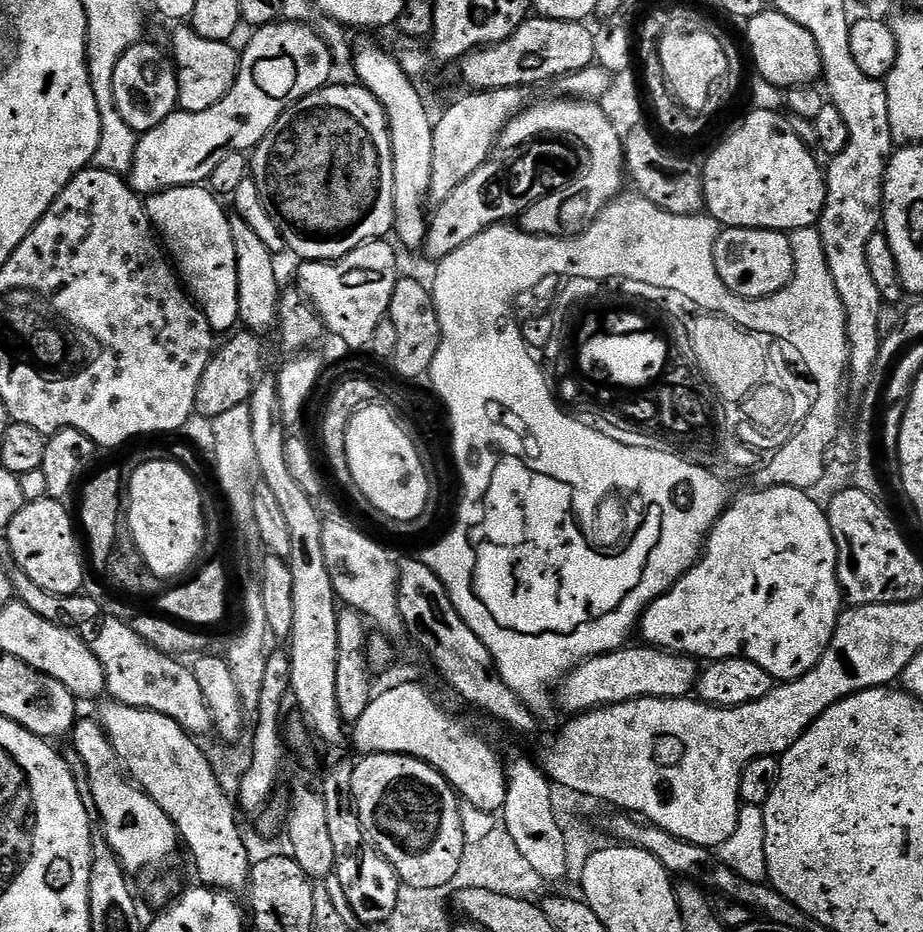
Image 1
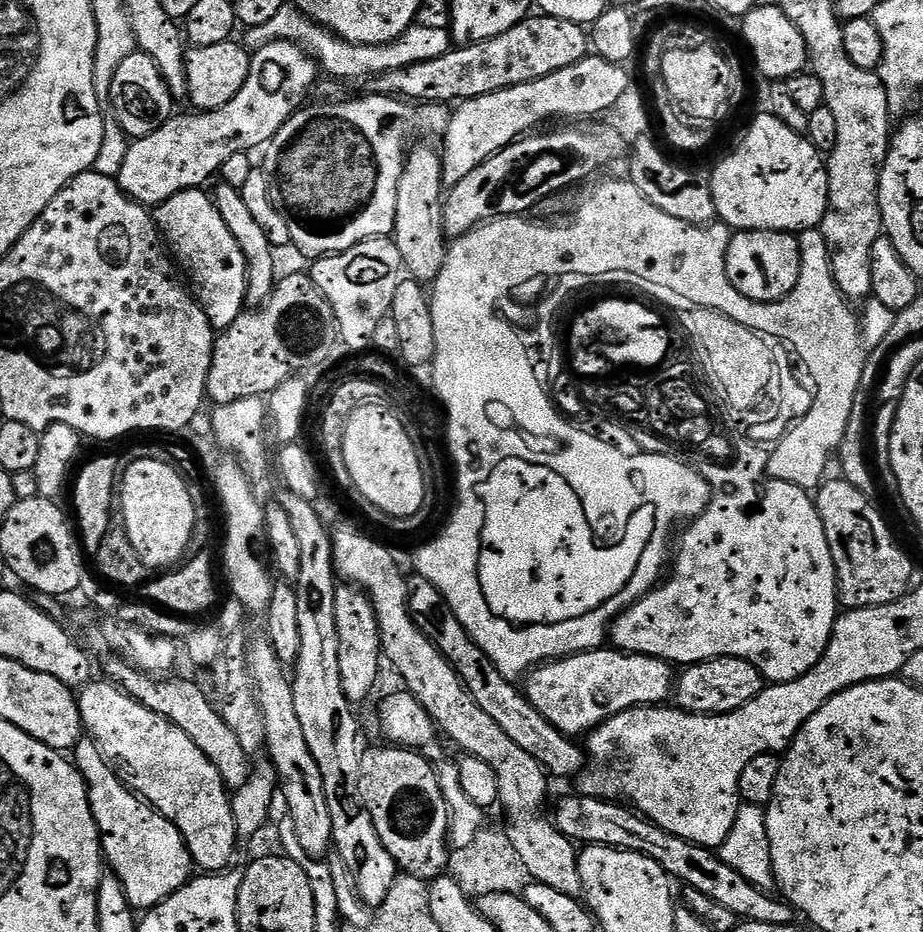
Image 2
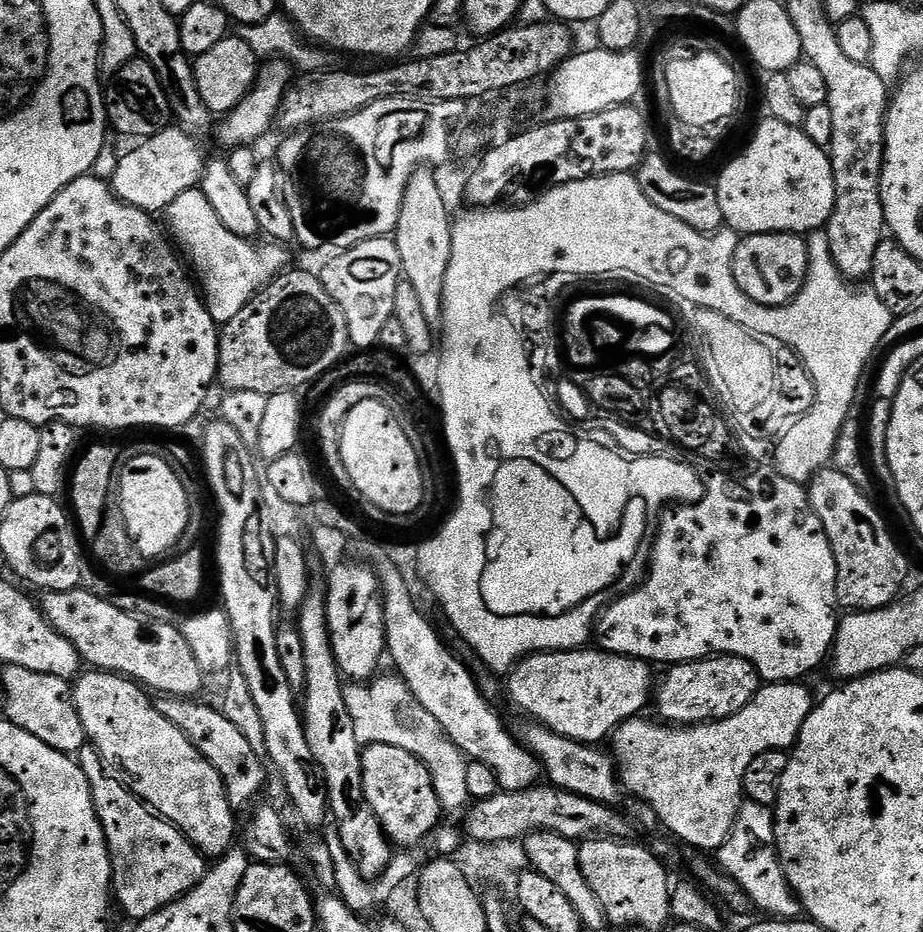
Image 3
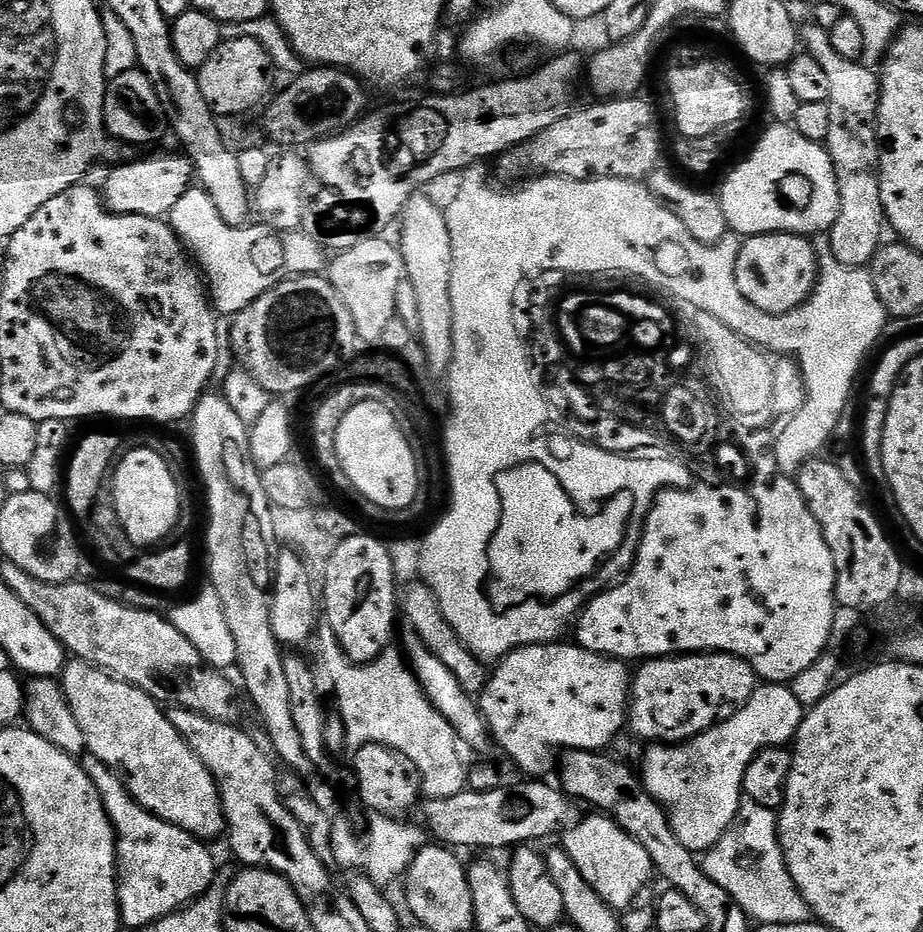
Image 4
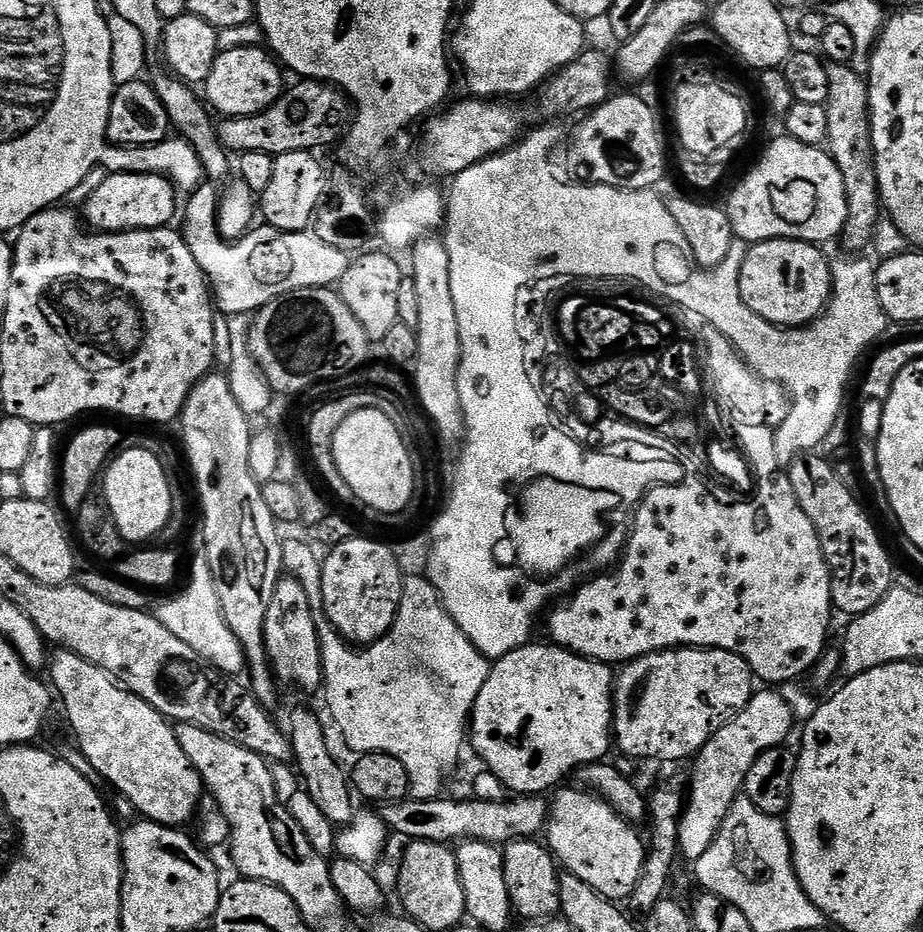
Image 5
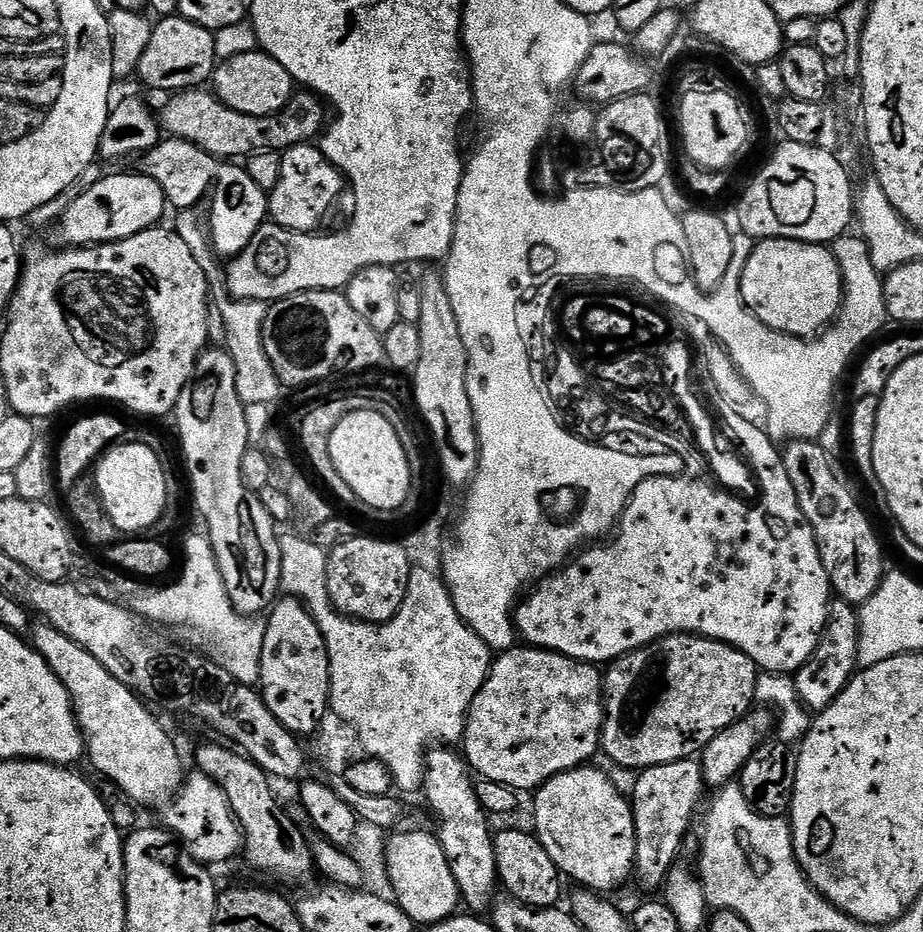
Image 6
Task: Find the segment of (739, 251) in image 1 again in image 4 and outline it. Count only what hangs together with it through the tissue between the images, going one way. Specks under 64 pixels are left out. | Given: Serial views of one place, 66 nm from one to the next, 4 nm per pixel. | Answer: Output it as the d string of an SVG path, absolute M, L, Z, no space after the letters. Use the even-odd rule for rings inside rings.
M771 232L761 236L750 236L743 241L734 263L734 277L746 302L752 302L771 316L781 316L805 304L816 288L818 275L818 252L813 241L807 236L795 236L789 232Z

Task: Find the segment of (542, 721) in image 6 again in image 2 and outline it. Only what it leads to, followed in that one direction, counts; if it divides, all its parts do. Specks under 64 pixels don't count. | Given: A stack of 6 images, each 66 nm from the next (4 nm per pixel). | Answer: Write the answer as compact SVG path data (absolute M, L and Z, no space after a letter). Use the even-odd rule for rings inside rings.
M611 646L541 664L527 673L527 680L526 695L530 703L546 722L569 738L583 737L602 722L614 718L614 714L631 708L660 706L674 696L674 668L667 660L622 652Z

